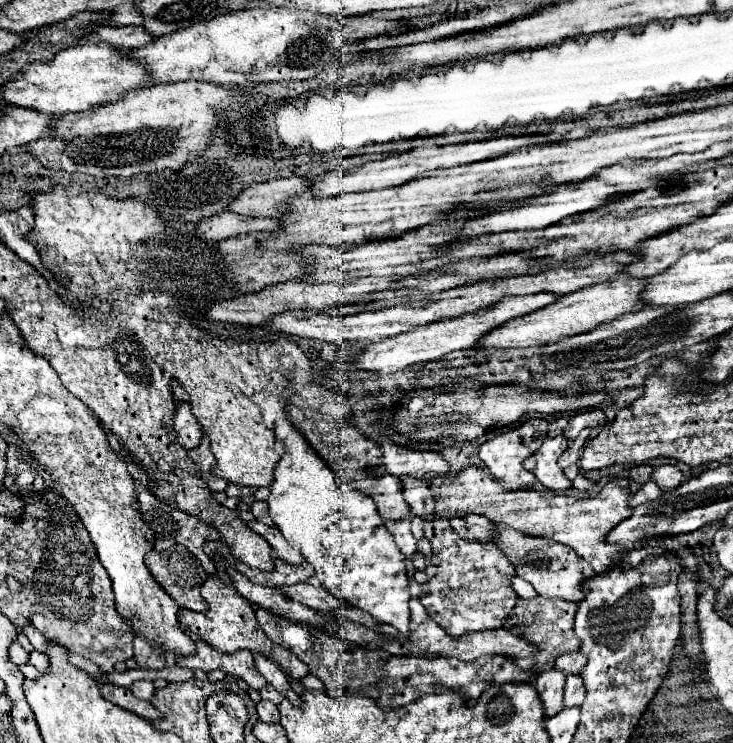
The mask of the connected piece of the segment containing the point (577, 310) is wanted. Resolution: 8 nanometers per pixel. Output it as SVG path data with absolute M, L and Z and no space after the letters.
M619 276L611 282L581 288L577 292L557 298L547 308L541 308L537 312L531 312L531 314L505 322L503 326L499 326L493 332L489 332L487 336L483 336L477 346L527 348L527 346L551 344L551 342L581 334L581 332L589 332L589 330L597 328L599 324L609 324L609 320L615 320L617 316L623 316L629 312L639 312L639 308L647 306L645 302L641 302L641 288L645 288L645 278L629 278L629 276Z

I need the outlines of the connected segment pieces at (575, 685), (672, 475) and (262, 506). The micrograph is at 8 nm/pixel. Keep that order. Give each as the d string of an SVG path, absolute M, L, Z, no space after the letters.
M567 676L567 684L565 684L565 706L579 706L583 704L585 698L585 686L581 676Z
M655 466L651 480L661 488L661 490L673 490L679 484L683 484L685 476L675 468L675 466Z
M255 502L255 504L251 506L251 512L253 512L255 520L259 520L259 522L263 522L263 524L269 524L269 522L271 522L271 516L269 516L269 512L267 512L267 502Z

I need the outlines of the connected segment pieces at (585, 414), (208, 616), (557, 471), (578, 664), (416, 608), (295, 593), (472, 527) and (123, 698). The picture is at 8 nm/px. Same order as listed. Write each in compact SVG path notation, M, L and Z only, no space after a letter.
M589 408L589 410L581 410L581 412L575 412L575 416L571 418L569 426L563 430L563 434L569 438L569 440L575 440L577 434L583 430L583 428L593 428L593 426L601 426L605 424L605 412L601 408Z
M211 574L211 576L207 576L207 580L201 588L201 596L209 604L207 612L189 612L189 610L179 612L179 622L185 632L203 638L219 652L235 652L241 648L247 648L251 652L261 652L263 656L269 656L271 660L275 660L295 680L301 680L307 674L307 666L297 656L293 656L293 652L273 644L265 636L263 628L259 626L259 622L255 618L255 610L253 610L251 602L247 598L243 598L239 592L235 592L235 588L231 584L225 584L217 574Z
M563 436L547 438L547 440L543 440L541 448L537 452L533 452L523 464L549 490L567 490L571 486L571 480L567 480L563 470L557 466L557 458L567 448L567 442L569 440Z
M579 650L579 652L565 652L561 656L557 656L555 660L555 666L561 668L563 672L573 672L573 674L579 674L581 668L587 664L587 656Z
M411 598L409 600L409 608L411 608L411 622L413 624L421 624L425 620L425 616L427 616L423 604L417 598Z
M307 582L295 584L295 586L283 586L283 594L287 594L291 600L297 600L309 608L315 608L319 612L333 612L333 608L341 608L347 604L341 604L333 594L329 594L325 588L315 588Z
M465 514L463 520L467 524L467 530L475 536L475 540L481 540L481 542L487 542L489 534L491 534L491 528L495 528L493 522L489 522L481 516L475 516L475 514Z
M103 684L101 686L101 694L105 700L133 712L133 714L139 714L147 720L161 720L161 712L157 712L157 708L153 708L153 704L149 702L143 702L143 700L137 700L129 688L121 688L121 686L115 686L115 684Z

